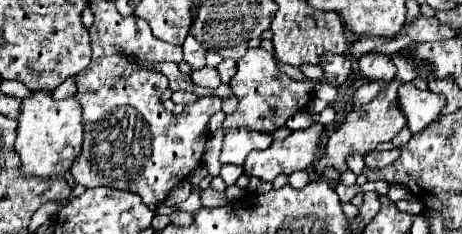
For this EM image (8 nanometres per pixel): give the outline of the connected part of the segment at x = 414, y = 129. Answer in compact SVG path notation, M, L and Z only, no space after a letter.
M403 83L399 87L395 103L405 115L407 127L411 129L411 133L419 133L423 127L427 127L431 121L435 121L441 115L445 97L435 95L429 89L421 91L413 83Z

